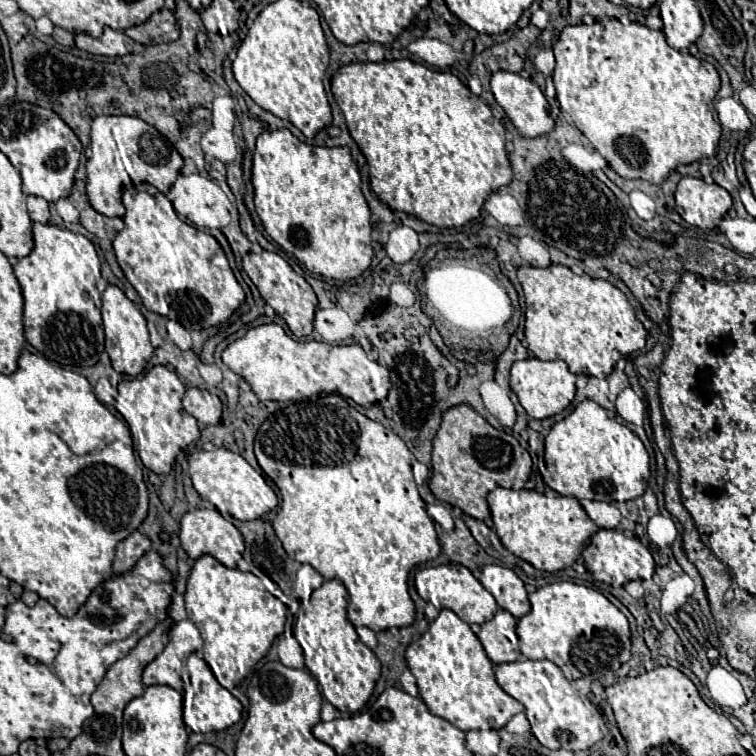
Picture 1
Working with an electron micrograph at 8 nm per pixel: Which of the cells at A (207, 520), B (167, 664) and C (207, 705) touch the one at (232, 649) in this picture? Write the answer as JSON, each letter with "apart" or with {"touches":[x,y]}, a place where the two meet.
{"A":{"touches":[216,559]},"B":{"touches":[198,631]},"C":{"touches":[213,673]}}

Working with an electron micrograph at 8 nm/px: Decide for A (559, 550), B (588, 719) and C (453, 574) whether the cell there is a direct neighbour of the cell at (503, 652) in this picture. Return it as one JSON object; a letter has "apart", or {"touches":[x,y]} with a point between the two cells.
{"A":"apart","B":{"touches":[509,661]},"C":{"touches":[490,619]}}

